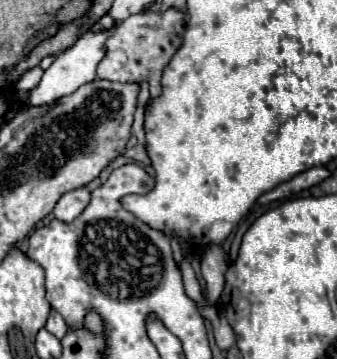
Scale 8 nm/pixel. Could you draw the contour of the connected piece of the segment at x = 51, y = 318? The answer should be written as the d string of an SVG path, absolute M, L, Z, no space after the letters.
M50 311L50 315L48 315L48 321L46 321L46 329L52 333L52 335L56 335L58 339L62 339L64 335L66 335L66 331L68 331L68 327L66 327L66 323L64 323L64 319L62 319L62 315L58 313L58 311Z

